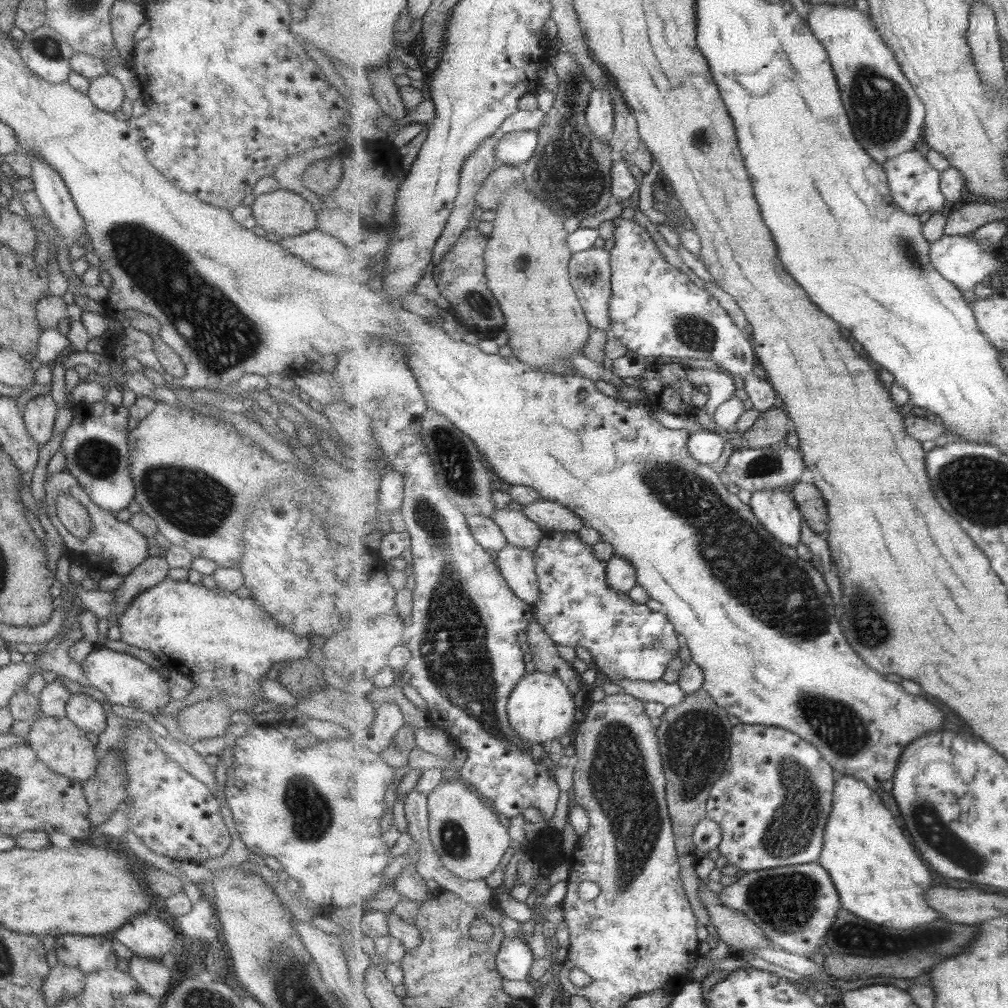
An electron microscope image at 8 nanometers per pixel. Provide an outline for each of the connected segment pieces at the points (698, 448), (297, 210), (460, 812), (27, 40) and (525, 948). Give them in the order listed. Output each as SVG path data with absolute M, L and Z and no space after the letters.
M702 429L692 432L688 448L690 448L694 458L707 465L715 466L724 454L726 442L724 436L714 431Z
M279 188L258 195L251 207L260 227L282 237L300 236L317 228L315 206L291 190Z
M448 782L429 797L431 838L436 852L442 856L446 868L468 880L488 880L502 864L510 846L514 845L509 828L500 822L494 808L484 804L479 795L467 783Z
M44 25L26 33L17 48L29 70L50 84L67 82L73 72L70 59L75 53L74 48L50 26Z
M526 928L524 934L506 939L501 948L498 968L508 980L530 981L532 978L532 969L537 960L525 940L526 932L530 933L530 930Z

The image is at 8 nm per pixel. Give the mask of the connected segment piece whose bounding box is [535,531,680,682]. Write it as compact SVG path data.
M578 531L549 532L540 543L535 556L542 588L542 597L535 606L536 617L558 644L587 648L595 657L597 666L606 674L607 681L632 678L658 682L664 678L670 668L670 662L680 657L677 626L666 612L655 611L648 603L638 603L632 600L628 593L616 591L608 582L609 562L602 562L594 552L594 545L586 544Z

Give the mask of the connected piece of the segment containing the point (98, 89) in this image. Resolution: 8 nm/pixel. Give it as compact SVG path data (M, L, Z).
M106 74L90 81L87 95L100 110L114 113L122 108L124 91L121 80Z

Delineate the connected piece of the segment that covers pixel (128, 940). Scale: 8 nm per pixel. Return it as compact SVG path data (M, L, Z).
M138 914L111 936L130 948L134 955L161 960L172 950L176 932L160 917Z

